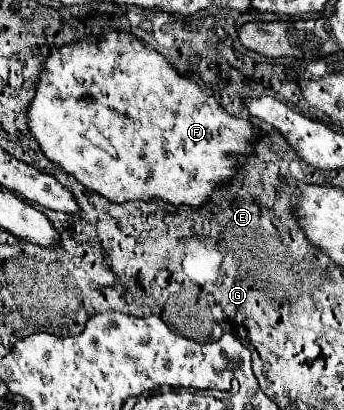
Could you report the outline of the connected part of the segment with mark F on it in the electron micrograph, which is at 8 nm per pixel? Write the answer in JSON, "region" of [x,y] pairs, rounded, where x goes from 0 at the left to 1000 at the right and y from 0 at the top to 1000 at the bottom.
{"region":[[[343,76],[302,85],[285,105],[256,95],[174,120],[151,115],[110,198],[105,237],[81,261],[81,290],[87,324],[145,393],[169,398],[262,466],[337,495],[471,480],[506,500],[581,505],[610,490],[622,456],[663,446],[680,427],[669,373],[727,373],[721,344],[750,324],[721,295],[669,285],[628,251],[605,212],[529,188],[448,120],[413,110],[390,85]]]}

